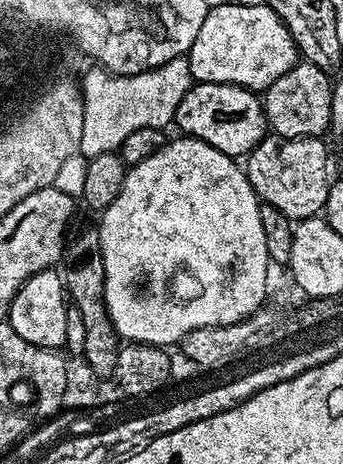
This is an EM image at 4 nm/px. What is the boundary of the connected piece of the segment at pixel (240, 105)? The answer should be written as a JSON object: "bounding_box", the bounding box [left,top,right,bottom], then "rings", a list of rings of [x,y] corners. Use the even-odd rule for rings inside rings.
{"bounding_box":[174,82,269,160],"rings":[[[195,82],[191,85],[181,104],[177,104],[174,125],[180,126],[183,129],[180,131],[186,137],[201,140],[236,160],[250,154],[251,149],[269,134],[263,99],[256,91],[246,86],[212,82]]]}

